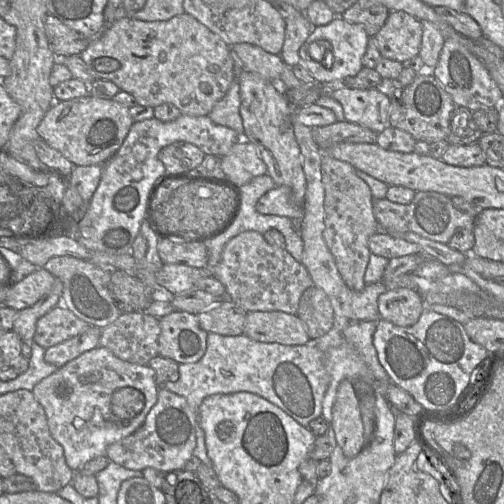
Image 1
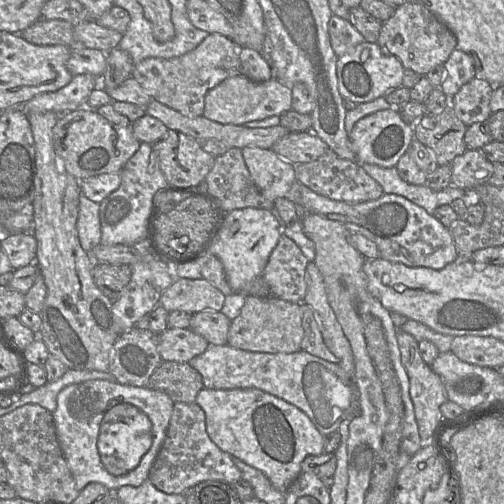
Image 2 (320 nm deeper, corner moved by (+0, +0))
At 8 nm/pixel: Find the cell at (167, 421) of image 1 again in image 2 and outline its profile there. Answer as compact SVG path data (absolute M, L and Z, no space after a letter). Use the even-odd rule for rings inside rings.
M175 402L166 436L159 453L149 471L148 480L166 494L184 494L189 488L205 481L219 481L234 484L242 481L240 470L233 463L230 454L218 448L206 431L205 413L197 403Z

